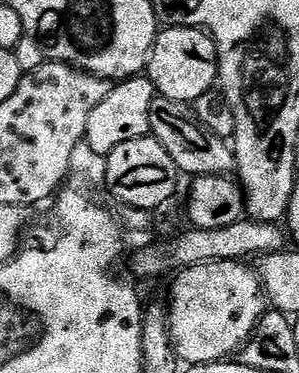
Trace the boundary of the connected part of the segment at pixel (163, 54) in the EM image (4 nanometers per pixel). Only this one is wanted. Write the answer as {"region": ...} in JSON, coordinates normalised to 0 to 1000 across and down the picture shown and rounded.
{"region":[[[552,70],[498,137],[492,201],[525,257],[642,282],[729,223],[726,118],[672,70]]]}

